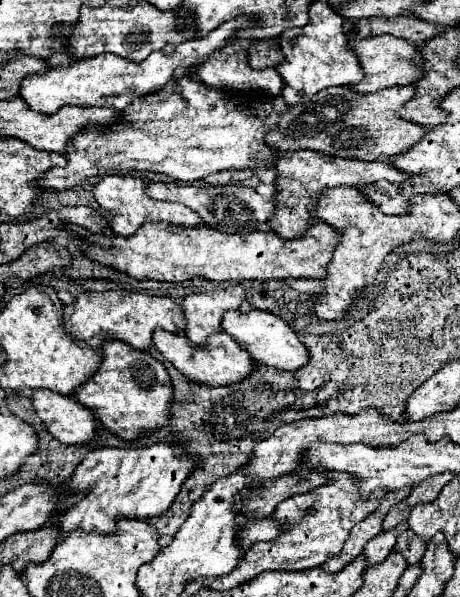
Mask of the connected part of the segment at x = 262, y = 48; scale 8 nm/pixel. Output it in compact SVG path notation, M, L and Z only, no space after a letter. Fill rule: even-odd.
M258 41L258 43L250 49L248 61L250 61L250 67L252 67L252 69L258 69L258 71L260 71L260 69L276 67L278 63L282 63L282 61L284 61L284 55L282 55L278 49L270 47L266 41Z

